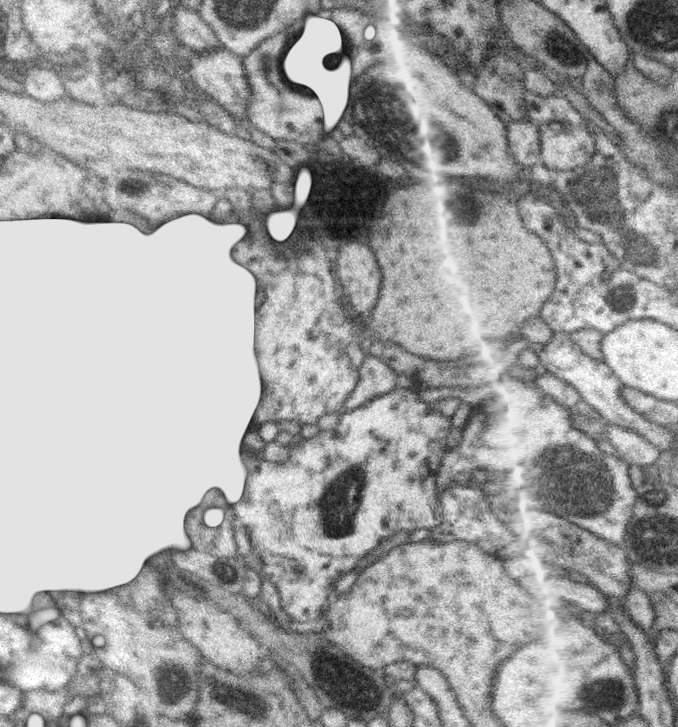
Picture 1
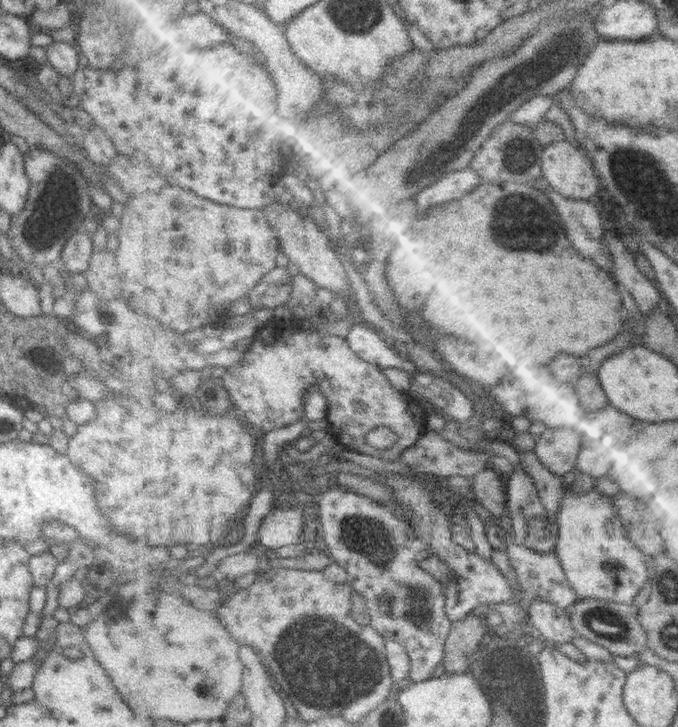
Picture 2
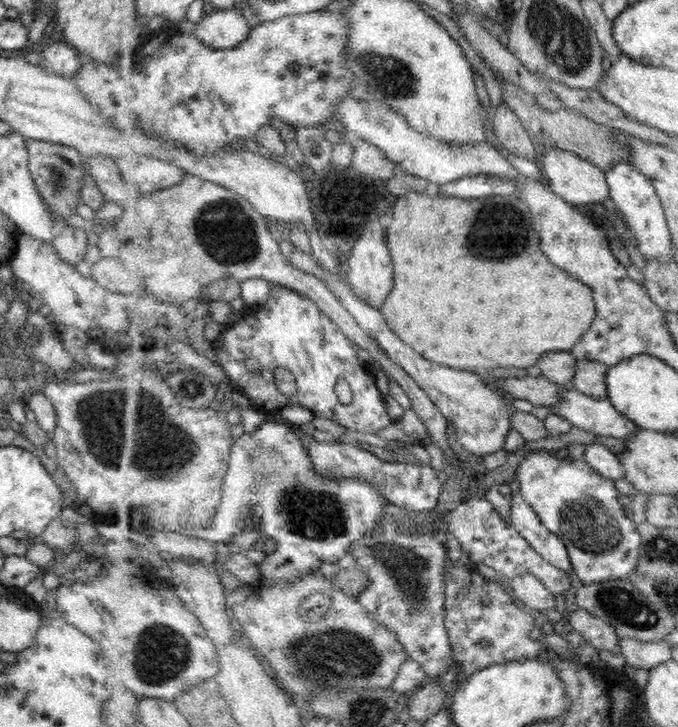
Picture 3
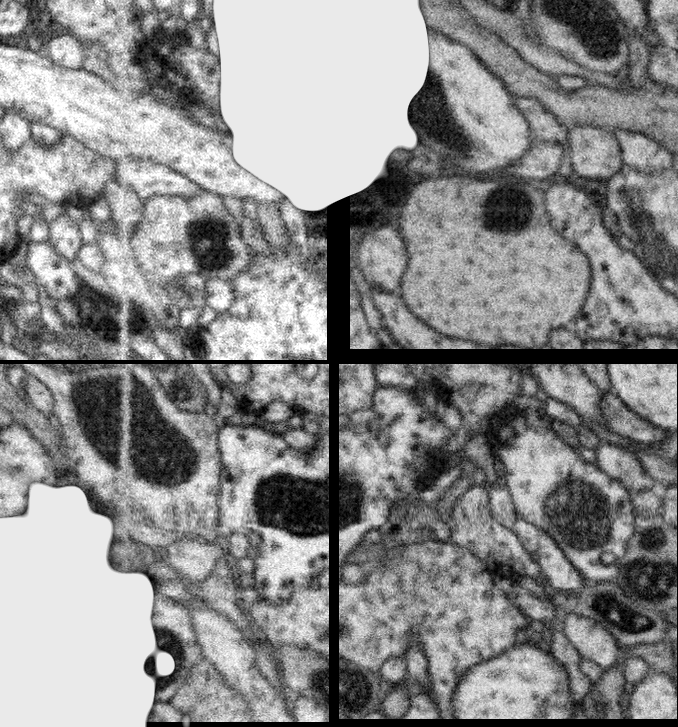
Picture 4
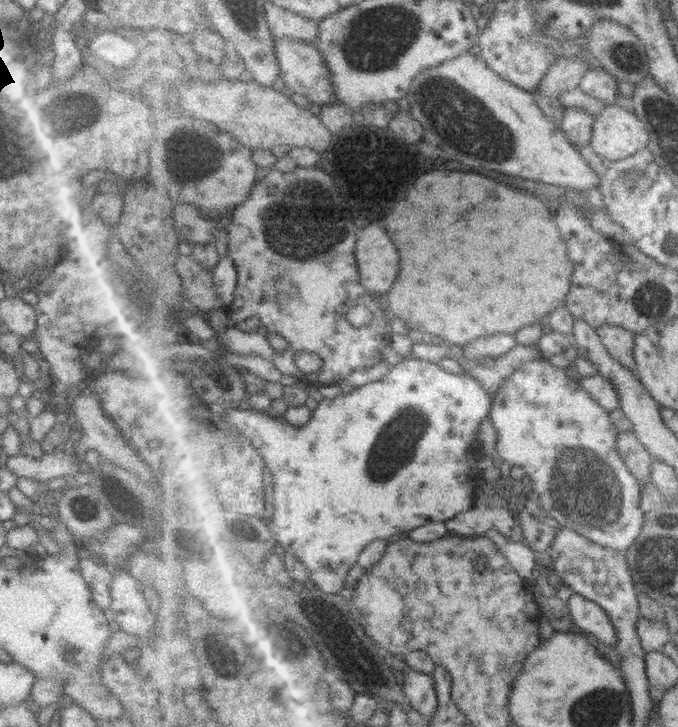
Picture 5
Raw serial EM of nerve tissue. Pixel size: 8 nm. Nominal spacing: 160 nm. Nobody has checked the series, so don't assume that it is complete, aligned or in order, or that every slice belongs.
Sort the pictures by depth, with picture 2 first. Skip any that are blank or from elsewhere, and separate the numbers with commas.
2, 3, 4, 1, 5

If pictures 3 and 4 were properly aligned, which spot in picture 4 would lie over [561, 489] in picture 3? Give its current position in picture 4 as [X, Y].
[562, 485]

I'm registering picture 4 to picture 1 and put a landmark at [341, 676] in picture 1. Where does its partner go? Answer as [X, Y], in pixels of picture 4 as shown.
[321, 667]

